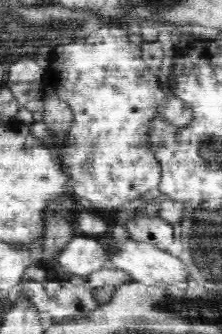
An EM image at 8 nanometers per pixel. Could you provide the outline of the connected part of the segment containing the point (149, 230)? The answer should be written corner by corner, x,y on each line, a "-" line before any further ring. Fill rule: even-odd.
139,216
126,223
130,239
152,243
162,250
166,250
174,239
174,227
166,220

